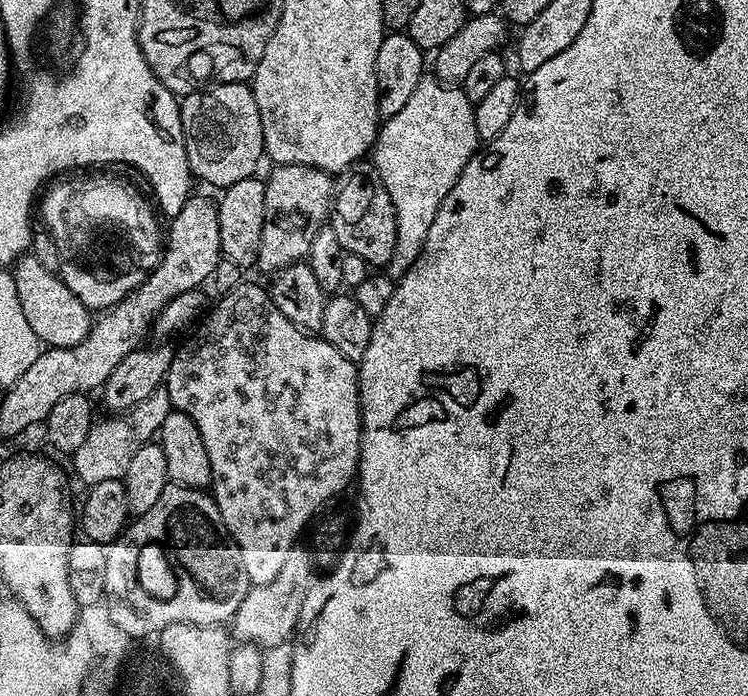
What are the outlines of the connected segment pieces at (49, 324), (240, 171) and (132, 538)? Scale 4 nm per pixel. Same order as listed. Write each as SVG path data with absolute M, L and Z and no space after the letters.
M24 254L14 265L18 300L27 322L41 345L48 348L78 346L88 336L94 323L93 313L69 290L56 272L46 270L42 262L31 254Z
M247 83L209 84L199 92L189 92L180 100L180 121L188 169L197 181L205 180L206 183L213 184L217 190L223 190L234 182L251 180L257 175L256 167L260 164L260 156L262 160L265 155L262 118L258 114L256 99Z
M169 482L159 495L158 502L154 502L146 514L135 517L107 545L107 550L105 593L113 601L129 604L140 615L142 623L153 624L156 630L171 624L227 625L238 606L242 606L242 598L246 598L250 587L242 566L242 550L238 550L234 538L226 530L226 522L222 522L215 499L198 488Z

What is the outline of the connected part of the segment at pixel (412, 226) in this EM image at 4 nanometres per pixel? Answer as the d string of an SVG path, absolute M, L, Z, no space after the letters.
M425 78L418 82L418 90L410 94L410 102L406 102L398 114L387 117L376 133L370 160L376 165L376 173L382 178L396 207L396 253L386 266L387 275L393 281L401 280L404 271L418 258L426 242L426 234L430 234L430 226L434 226L434 214L438 214L438 206L442 206L444 196L450 194L454 182L458 182L458 174L462 174L466 162L470 162L481 147L482 141L474 126L475 113L476 109L466 98L463 87Z

